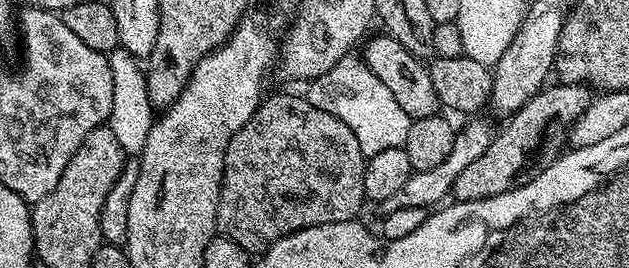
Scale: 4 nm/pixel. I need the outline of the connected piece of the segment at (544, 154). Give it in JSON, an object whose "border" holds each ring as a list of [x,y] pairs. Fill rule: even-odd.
{"border":[[[546,84],[524,107],[509,117],[487,151],[455,178],[452,196],[457,201],[482,201],[503,195],[509,189],[517,189],[561,156],[569,139],[570,127],[579,115],[587,111],[595,93],[588,85],[556,84]]]}

